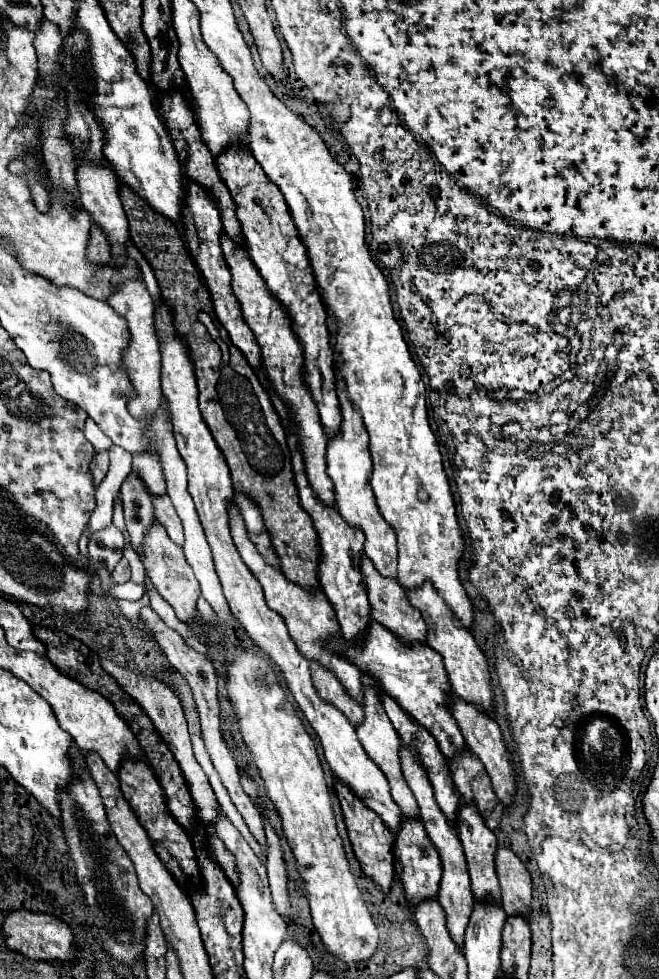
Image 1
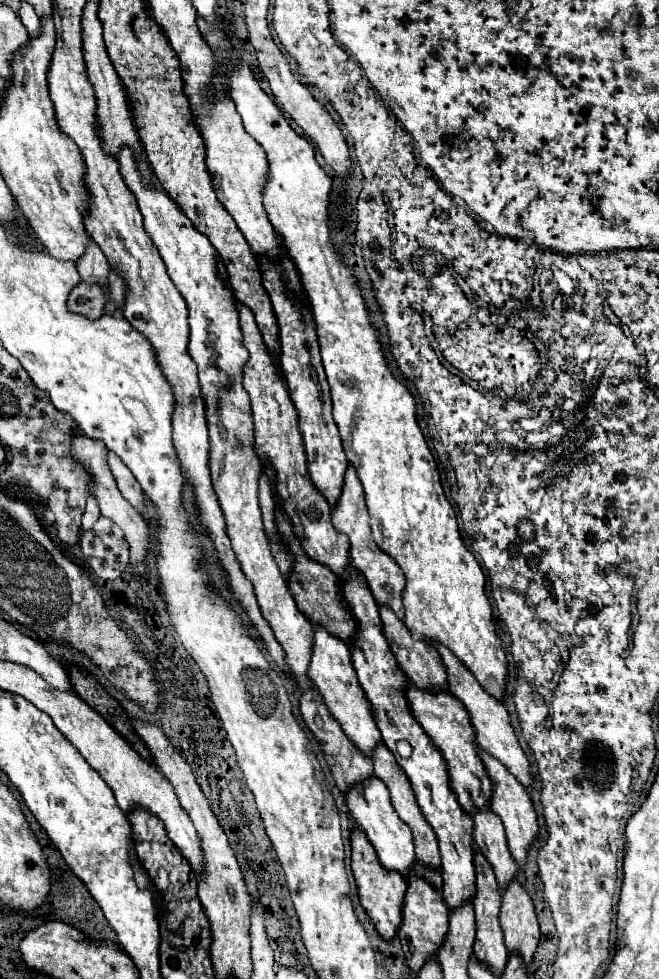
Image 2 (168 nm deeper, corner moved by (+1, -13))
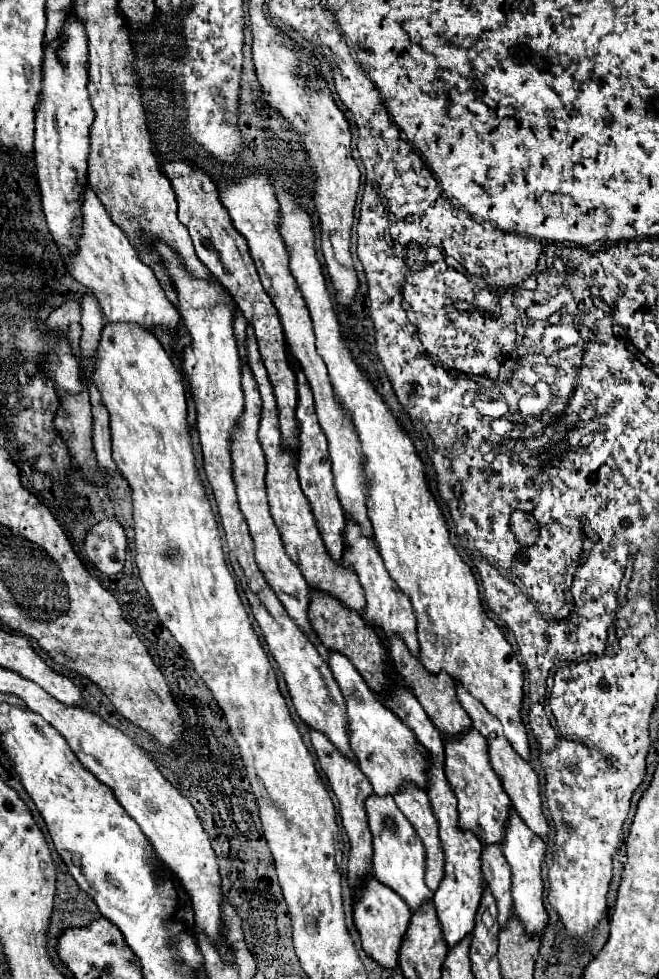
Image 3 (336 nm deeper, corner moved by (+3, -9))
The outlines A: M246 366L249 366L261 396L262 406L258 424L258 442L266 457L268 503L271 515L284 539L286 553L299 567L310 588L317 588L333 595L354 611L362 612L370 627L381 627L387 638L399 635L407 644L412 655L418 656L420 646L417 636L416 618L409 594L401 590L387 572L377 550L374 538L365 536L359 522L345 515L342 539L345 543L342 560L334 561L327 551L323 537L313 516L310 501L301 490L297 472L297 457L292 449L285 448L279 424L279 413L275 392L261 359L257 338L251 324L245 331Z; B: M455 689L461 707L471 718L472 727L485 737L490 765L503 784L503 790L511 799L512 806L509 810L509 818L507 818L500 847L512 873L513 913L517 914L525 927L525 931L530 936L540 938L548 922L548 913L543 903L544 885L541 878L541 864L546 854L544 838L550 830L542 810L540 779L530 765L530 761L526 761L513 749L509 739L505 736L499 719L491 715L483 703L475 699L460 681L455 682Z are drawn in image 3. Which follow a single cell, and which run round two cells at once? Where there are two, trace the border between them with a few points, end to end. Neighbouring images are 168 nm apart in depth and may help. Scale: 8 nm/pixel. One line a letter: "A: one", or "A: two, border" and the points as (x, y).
A: two, border (341, 560), (353, 569), (357, 582), (363, 591), (365, 604), (362, 612)
B: two, border (513, 806), (520, 818), (543, 838)

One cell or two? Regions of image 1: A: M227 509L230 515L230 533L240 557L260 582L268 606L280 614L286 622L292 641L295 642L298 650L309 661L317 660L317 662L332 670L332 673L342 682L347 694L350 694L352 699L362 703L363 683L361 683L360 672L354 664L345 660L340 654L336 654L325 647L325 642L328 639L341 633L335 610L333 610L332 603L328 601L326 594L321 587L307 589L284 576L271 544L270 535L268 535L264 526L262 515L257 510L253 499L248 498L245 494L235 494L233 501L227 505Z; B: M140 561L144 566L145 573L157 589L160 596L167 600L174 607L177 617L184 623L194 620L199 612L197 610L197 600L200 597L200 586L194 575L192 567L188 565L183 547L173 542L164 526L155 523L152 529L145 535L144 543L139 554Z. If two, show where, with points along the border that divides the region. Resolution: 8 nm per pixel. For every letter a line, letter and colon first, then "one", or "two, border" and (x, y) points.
A: two, border (234, 500), (240, 510), (248, 537), (254, 543), (254, 547), (269, 564), (279, 569)
B: one

